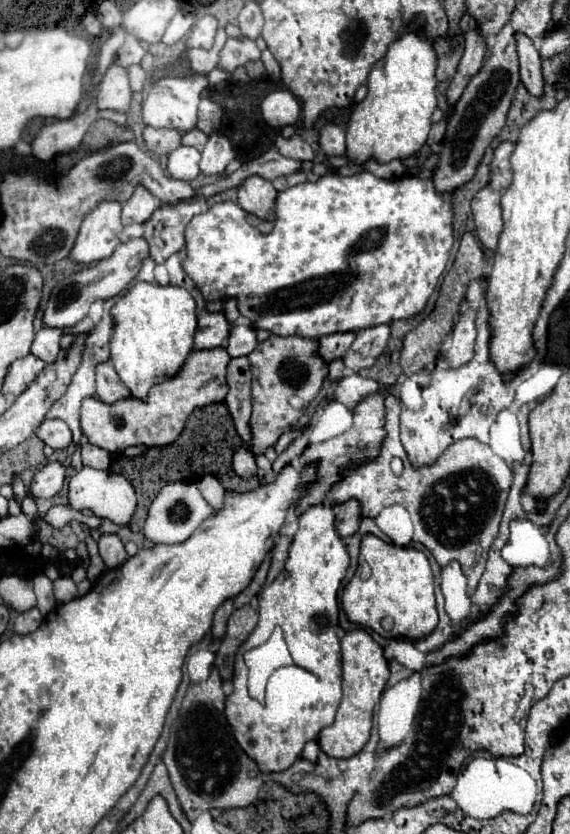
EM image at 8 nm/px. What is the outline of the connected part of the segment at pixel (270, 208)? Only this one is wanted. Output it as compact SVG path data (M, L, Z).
M252 176L244 182L244 186L238 188L238 204L248 212L258 216L260 220L272 220L276 218L276 196L272 182Z

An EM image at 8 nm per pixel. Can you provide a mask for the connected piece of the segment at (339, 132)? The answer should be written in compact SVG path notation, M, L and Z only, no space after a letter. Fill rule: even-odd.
M328 124L320 130L320 146L328 156L344 156L346 154L346 134L340 126Z

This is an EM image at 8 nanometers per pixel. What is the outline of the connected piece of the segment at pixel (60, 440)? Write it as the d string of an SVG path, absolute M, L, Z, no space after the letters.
M52 418L52 420L44 420L44 422L40 424L36 436L38 436L44 444L52 446L54 450L62 450L62 448L66 448L66 446L72 442L72 434L70 434L70 428L66 426L66 422L54 420L54 418Z

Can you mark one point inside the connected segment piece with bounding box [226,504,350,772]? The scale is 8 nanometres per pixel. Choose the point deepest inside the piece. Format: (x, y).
(303, 600)

